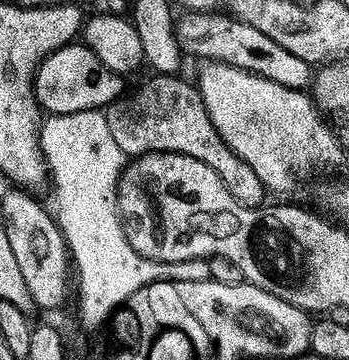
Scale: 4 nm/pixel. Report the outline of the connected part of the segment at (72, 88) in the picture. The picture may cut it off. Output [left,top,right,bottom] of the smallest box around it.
[35,41,124,115]

